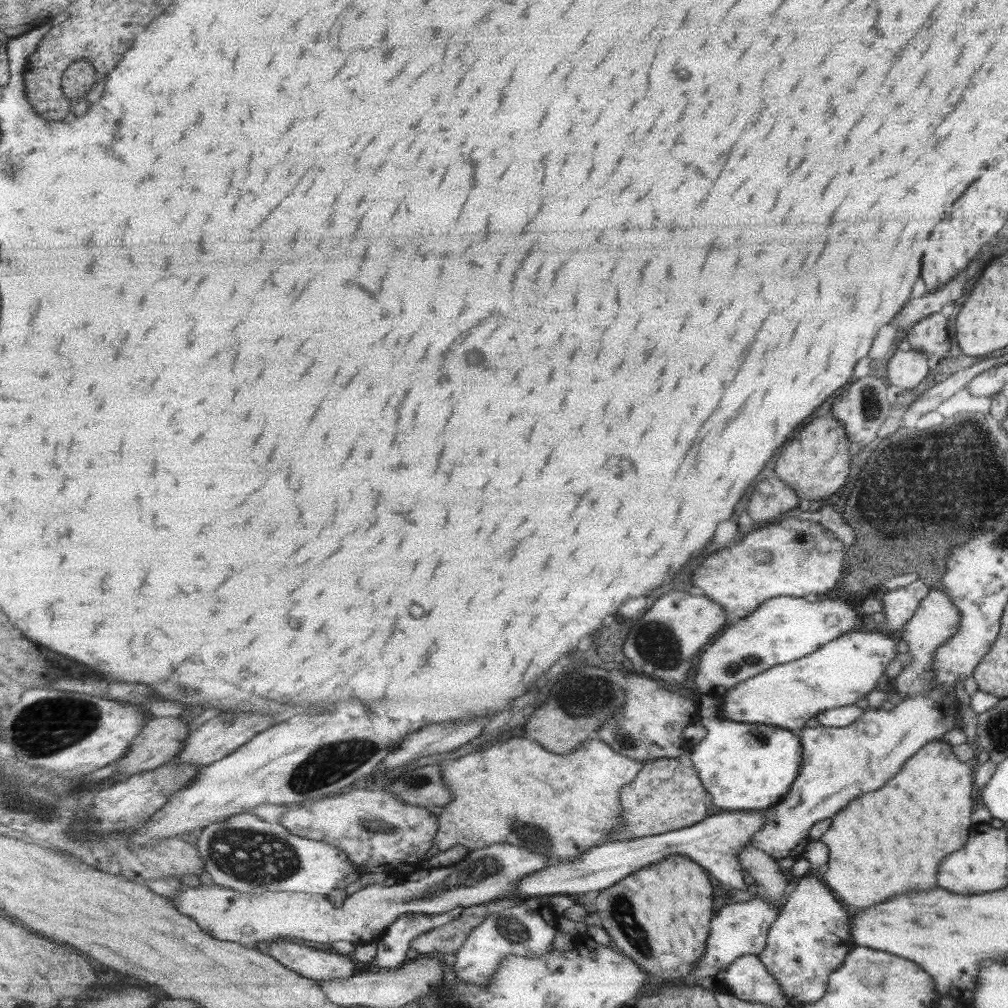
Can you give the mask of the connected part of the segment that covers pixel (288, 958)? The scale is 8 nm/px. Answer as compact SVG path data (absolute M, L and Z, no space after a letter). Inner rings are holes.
M282 939L281 942L271 942L268 953L279 962L285 962L284 965L297 974L316 981L351 978L355 974L351 958L330 949L323 951Z

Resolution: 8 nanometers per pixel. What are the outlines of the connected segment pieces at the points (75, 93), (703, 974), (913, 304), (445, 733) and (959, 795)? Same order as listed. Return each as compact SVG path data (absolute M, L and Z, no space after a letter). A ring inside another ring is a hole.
M89 58L78 59L75 64L65 71L62 89L72 103L87 96L87 92L95 84L96 71Z
M754 894L748 900L727 901L727 906L719 908L716 916L712 918L704 956L700 958L696 966L692 966L693 978L688 982L705 990L719 989L722 986L721 976L729 964L741 955L757 955L764 949L769 925L775 920L778 912L779 908L776 904L766 902Z
M963 272L933 293L924 293L918 298L907 299L893 318L892 322L897 329L907 332L913 325L919 323L919 320L923 320L934 312L939 312L947 302L957 300L963 292L964 278L961 276Z
M479 718L467 724L461 722L453 722L453 724L441 724L435 728L425 728L419 730L417 734L409 734L409 738L405 738L401 742L401 746L396 754L392 754L385 758L383 768L380 770L401 768L417 758L425 758L426 756L435 756L435 754L445 754L465 746L467 742L475 740L477 736L481 736L483 728L489 724L489 718Z
M940 739L929 741L927 745L923 745L923 747L917 750L917 753L913 754L913 756L903 763L899 774L895 778L891 778L889 784L885 784L881 790L875 790L871 794L860 794L860 796L856 796L851 802L847 802L847 805L843 809L831 817L827 830L818 838L818 841L822 842L828 848L828 868L823 873L822 883L833 891L834 896L839 898L841 903L849 904L849 906L853 906L857 910L879 904L879 902L883 902L883 900L887 900L891 896L897 896L901 892L907 892L907 890L917 892L935 888L935 874L937 874L939 863L948 854L959 850L965 844L972 829L975 828L970 822L971 812L974 810L974 802L971 799L971 792L973 791L973 770L965 765L965 763L955 759L955 755L953 755L949 744L940 741Z

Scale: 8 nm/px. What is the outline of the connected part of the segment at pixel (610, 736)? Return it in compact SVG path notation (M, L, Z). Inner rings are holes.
M638 673L629 676L629 702L617 718L611 718L597 734L617 754L631 760L649 762L659 758L683 759L691 748L684 730L696 720L698 708L694 700L667 690L661 682Z

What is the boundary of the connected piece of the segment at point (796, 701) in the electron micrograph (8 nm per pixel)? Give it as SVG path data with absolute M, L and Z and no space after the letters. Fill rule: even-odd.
M851 630L803 658L772 666L738 682L720 697L721 714L733 722L769 724L798 732L807 719L831 708L851 706L874 690L885 666L895 659L895 645L896 639L889 634Z

